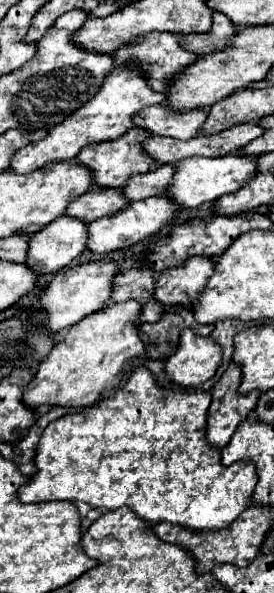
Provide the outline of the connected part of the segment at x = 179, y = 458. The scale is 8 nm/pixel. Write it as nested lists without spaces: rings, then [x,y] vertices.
[[[144,367],[134,369],[130,379],[122,387],[112,391],[112,395],[108,395],[102,401],[82,409],[80,413],[68,413],[68,415],[52,421],[44,429],[44,433],[42,433],[42,437],[38,441],[36,457],[34,457],[36,473],[32,477],[28,477],[28,481],[24,485],[20,485],[18,499],[22,503],[42,503],[42,501],[58,501],[58,499],[72,501],[72,503],[82,501],[82,503],[88,503],[94,509],[108,509],[108,511],[128,507],[130,511],[134,511],[146,523],[172,523],[172,525],[188,527],[192,531],[224,529],[242,513],[244,507],[248,507],[248,497],[252,495],[252,489],[256,487],[258,477],[256,477],[256,467],[252,463],[248,463],[248,461],[244,461],[244,463],[240,461],[236,465],[224,467],[222,461],[220,461],[220,451],[216,451],[216,447],[212,447],[212,445],[208,445],[204,441],[206,439],[206,411],[208,411],[208,405],[210,405],[210,395],[166,395],[166,389],[162,389],[162,387],[158,387],[154,383],[154,377],[150,375],[148,369],[144,369]]]

